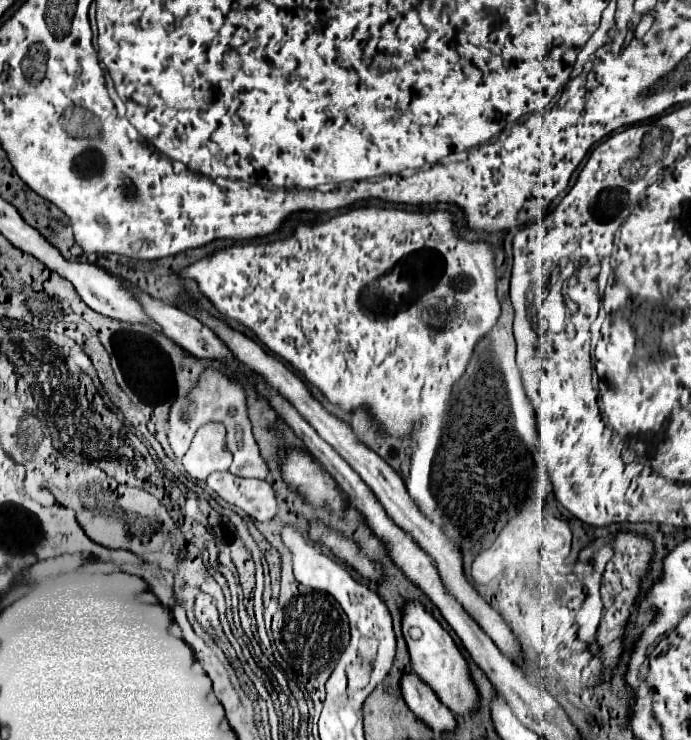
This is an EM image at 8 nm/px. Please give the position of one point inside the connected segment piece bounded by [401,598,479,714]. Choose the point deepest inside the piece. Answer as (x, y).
(434, 655)

